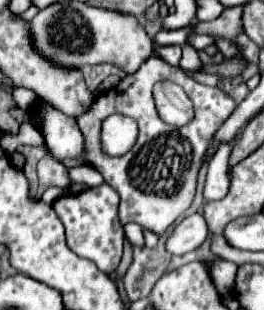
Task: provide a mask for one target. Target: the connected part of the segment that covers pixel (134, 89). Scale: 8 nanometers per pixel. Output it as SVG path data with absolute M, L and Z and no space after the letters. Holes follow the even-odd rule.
M149 57L139 67L137 73L125 77L117 87L99 95L93 107L85 115L77 117L79 129L85 135L83 155L77 161L75 159L57 159L57 161L61 161L69 169L75 165L91 165L121 195L121 205L119 205L121 223L125 225L129 221L135 221L137 225L161 235L191 205L195 195L197 171L199 171L197 163L201 163L201 155L205 155L205 147L209 147L209 139L213 139L213 131L217 131L217 127L229 117L229 113L233 113L235 105L237 105L235 99L225 91L217 87L201 85L193 81L189 75L185 75L181 67L169 65L157 57ZM159 81L173 81L185 89L185 93L195 105L193 123L177 129L157 119L157 109L153 103L151 89L153 83ZM113 113L133 117L139 125L139 139L135 147L123 157L107 157L101 153L101 145L99 145L101 123L105 117Z

